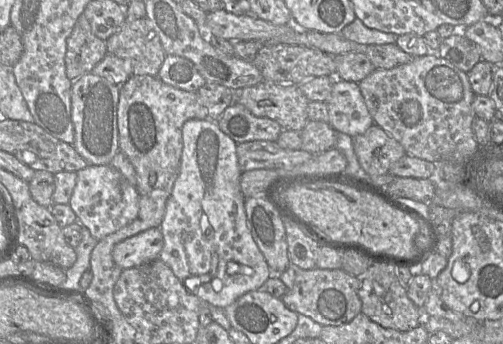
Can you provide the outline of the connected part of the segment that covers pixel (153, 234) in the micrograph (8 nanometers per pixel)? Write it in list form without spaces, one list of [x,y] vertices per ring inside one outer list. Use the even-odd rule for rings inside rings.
[[[151,228],[117,243],[112,257],[121,269],[140,266],[159,259],[163,244],[160,228]]]

